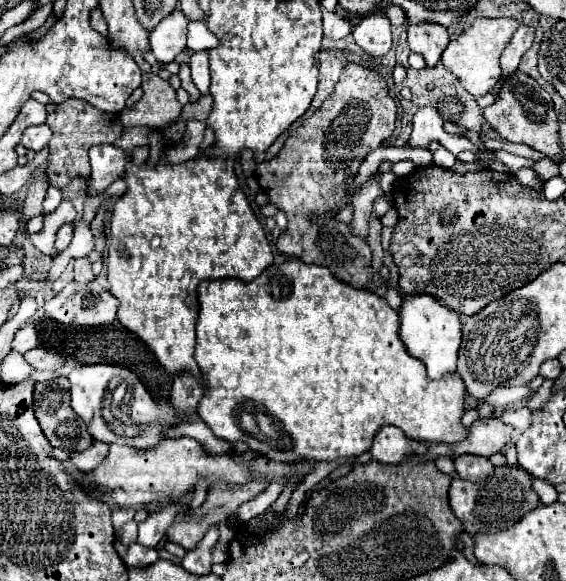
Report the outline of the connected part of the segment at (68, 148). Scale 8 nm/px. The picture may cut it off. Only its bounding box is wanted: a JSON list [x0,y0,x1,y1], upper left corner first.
[46,100,124,188]

